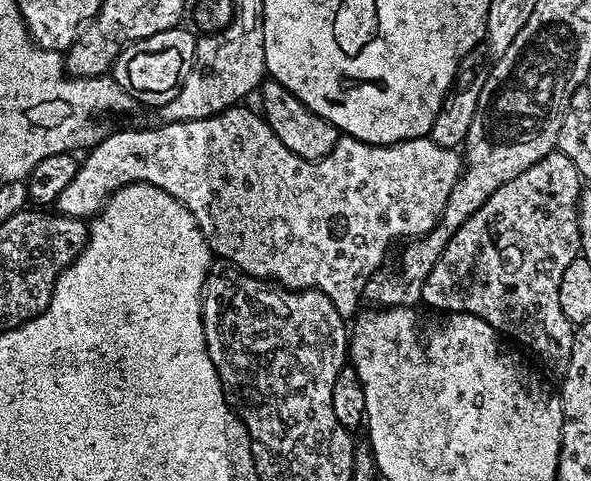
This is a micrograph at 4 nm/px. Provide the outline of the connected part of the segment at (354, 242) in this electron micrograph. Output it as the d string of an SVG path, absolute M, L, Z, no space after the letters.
M248 106L227 108L216 116L201 120L179 120L173 124L164 122L159 125L161 128L128 128L125 132L109 131L108 137L101 144L94 145L85 155L88 156L85 160L79 161L70 186L66 186L66 190L62 190L62 194L58 194L54 205L55 211L62 216L91 218L99 213L104 201L113 192L117 192L122 185L133 182L153 184L166 190L166 194L170 194L178 202L182 202L188 207L190 214L196 219L196 226L204 236L205 243L212 249L213 257L231 264L233 268L240 269L248 276L257 276L259 280L267 280L281 288L320 292L326 298L330 298L330 302L334 304L341 316L351 317L357 311L356 303L361 303L365 286L377 275L376 267L383 262L392 240L398 239L399 236L422 237L435 227L437 220L443 213L443 207L446 206L450 192L460 177L461 153L455 148L438 146L427 138L403 140L400 144L367 144L356 140L353 136L341 135L340 141L336 143L334 150L330 150L330 154L326 154L326 158L317 161L307 160L306 158L298 158L298 154L290 154L290 150L286 150L286 146L282 146L282 142L278 142L278 138L274 138L270 126L259 111L252 109L251 112L250 109L244 107Z

